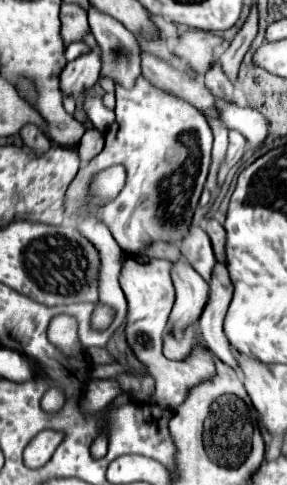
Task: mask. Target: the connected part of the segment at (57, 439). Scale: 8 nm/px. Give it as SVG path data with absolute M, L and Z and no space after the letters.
M42 431L38 433L30 445L24 451L24 463L30 469L38 469L42 465L46 465L52 457L52 453L56 451L56 447L62 443L64 433L60 431Z

